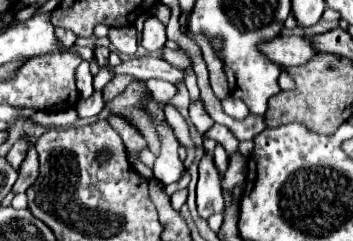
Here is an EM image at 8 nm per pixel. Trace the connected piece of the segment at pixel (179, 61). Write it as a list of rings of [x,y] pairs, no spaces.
[[[164,47],[162,56],[166,62],[180,69],[190,68],[190,66],[192,66],[192,58],[190,58],[181,48],[172,50]]]

